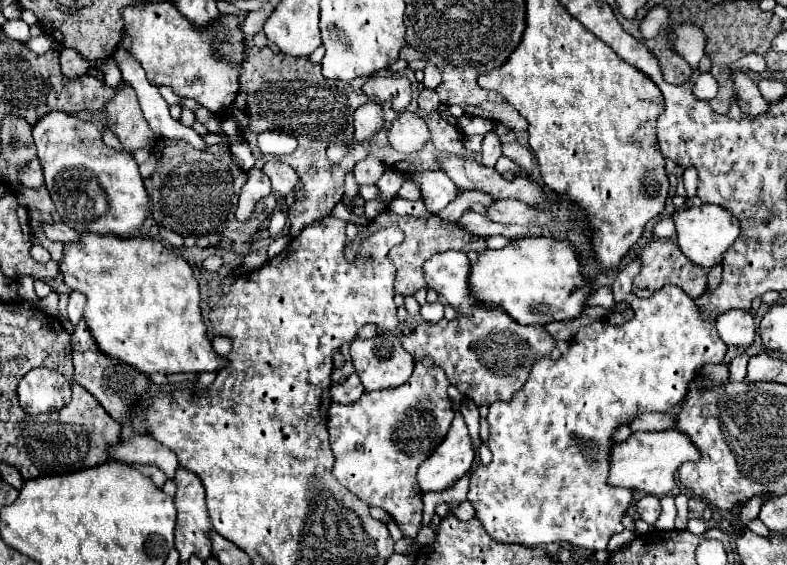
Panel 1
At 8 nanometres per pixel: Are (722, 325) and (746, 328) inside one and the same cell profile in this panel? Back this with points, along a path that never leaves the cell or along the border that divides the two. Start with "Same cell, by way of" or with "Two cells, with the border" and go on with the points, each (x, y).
Same cell, by way of (735, 333)

